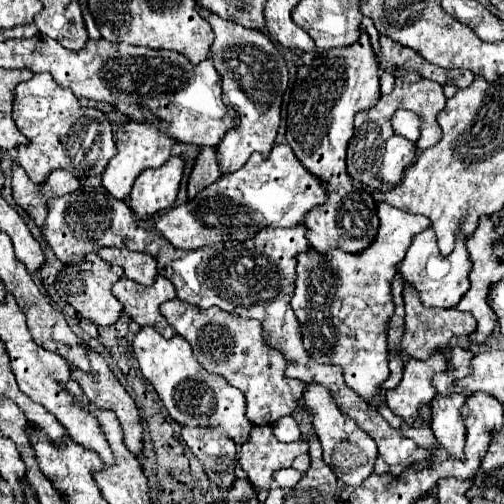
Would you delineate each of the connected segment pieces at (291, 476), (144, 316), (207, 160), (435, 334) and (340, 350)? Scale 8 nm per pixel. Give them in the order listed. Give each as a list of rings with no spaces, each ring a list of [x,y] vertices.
[[[292,467],[281,469],[279,472],[275,472],[275,482],[277,482],[277,486],[281,486],[281,488],[291,488],[291,486],[295,486],[299,480],[301,480],[301,472],[299,470],[295,470]]]
[[[157,276],[155,284],[141,286],[129,278],[121,278],[119,284],[113,286],[113,296],[123,304],[125,314],[135,320],[141,328],[151,326],[163,338],[171,338],[175,332],[167,326],[165,318],[159,314],[159,306],[167,300],[175,298],[175,288],[165,276]]]
[[[201,146],[199,156],[189,174],[189,188],[187,188],[189,198],[193,200],[205,186],[213,184],[219,178],[221,178],[221,172],[219,172],[219,166],[215,160],[215,150],[211,146]]]
[[[409,286],[403,288],[403,302],[405,302],[405,330],[403,330],[403,338],[397,346],[399,354],[403,354],[403,356],[427,360],[433,352],[441,350],[445,344],[449,344],[449,340],[453,336],[467,336],[467,334],[475,332],[475,328],[477,328],[475,318],[457,308],[449,308],[449,310],[425,308],[421,304],[415,288],[409,288]]]
[[[385,202],[377,206],[377,212],[379,232],[371,242],[371,248],[355,254],[337,248],[331,248],[331,252],[325,254],[307,250],[297,256],[295,294],[291,298],[309,356],[319,362],[341,366],[347,376],[345,382],[367,402],[389,378],[385,328],[395,310],[395,304],[391,302],[391,282],[397,274],[395,266],[405,258],[413,236],[429,226],[425,216],[403,212]]]

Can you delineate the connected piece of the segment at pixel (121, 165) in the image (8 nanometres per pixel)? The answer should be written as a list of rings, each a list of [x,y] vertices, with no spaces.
[[[127,122],[121,124],[117,134],[115,134],[115,142],[117,142],[117,154],[109,160],[103,176],[101,176],[101,184],[107,188],[107,192],[119,200],[127,200],[131,186],[135,182],[135,178],[145,170],[145,168],[159,168],[169,156],[171,156],[171,148],[173,148],[173,140],[163,136],[161,132],[161,124],[139,124],[139,122]]]

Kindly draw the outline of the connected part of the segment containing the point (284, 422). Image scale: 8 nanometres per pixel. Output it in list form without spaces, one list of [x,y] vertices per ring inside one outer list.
[[[287,416],[287,418],[281,418],[277,424],[273,424],[273,432],[275,436],[281,440],[281,442],[295,442],[295,440],[301,440],[301,430],[295,422],[293,416]]]

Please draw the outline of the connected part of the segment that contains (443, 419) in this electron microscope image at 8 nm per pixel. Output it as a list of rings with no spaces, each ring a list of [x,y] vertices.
[[[465,394],[457,396],[435,396],[431,400],[431,428],[437,438],[437,442],[447,450],[449,456],[463,458],[463,446],[465,446],[465,426],[461,418],[461,406]]]

